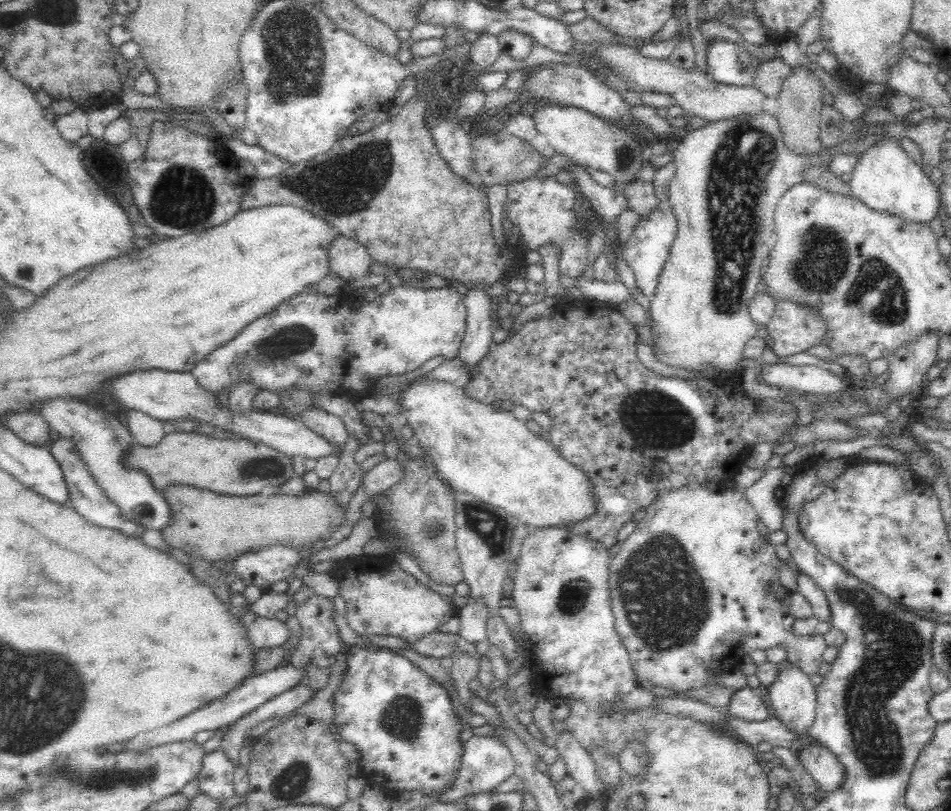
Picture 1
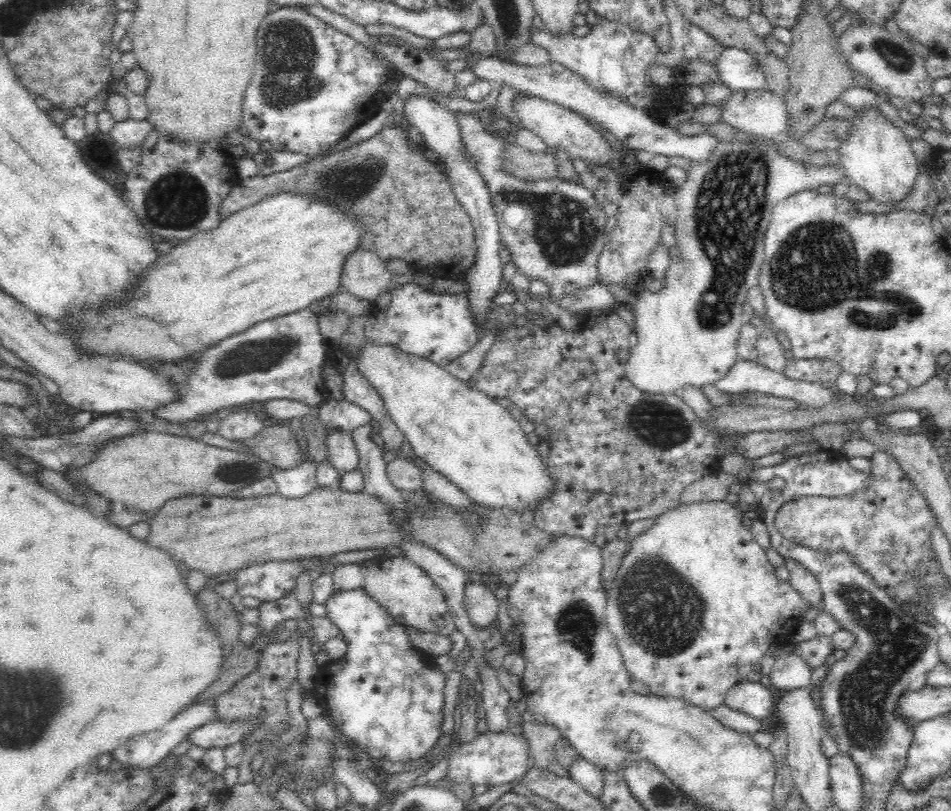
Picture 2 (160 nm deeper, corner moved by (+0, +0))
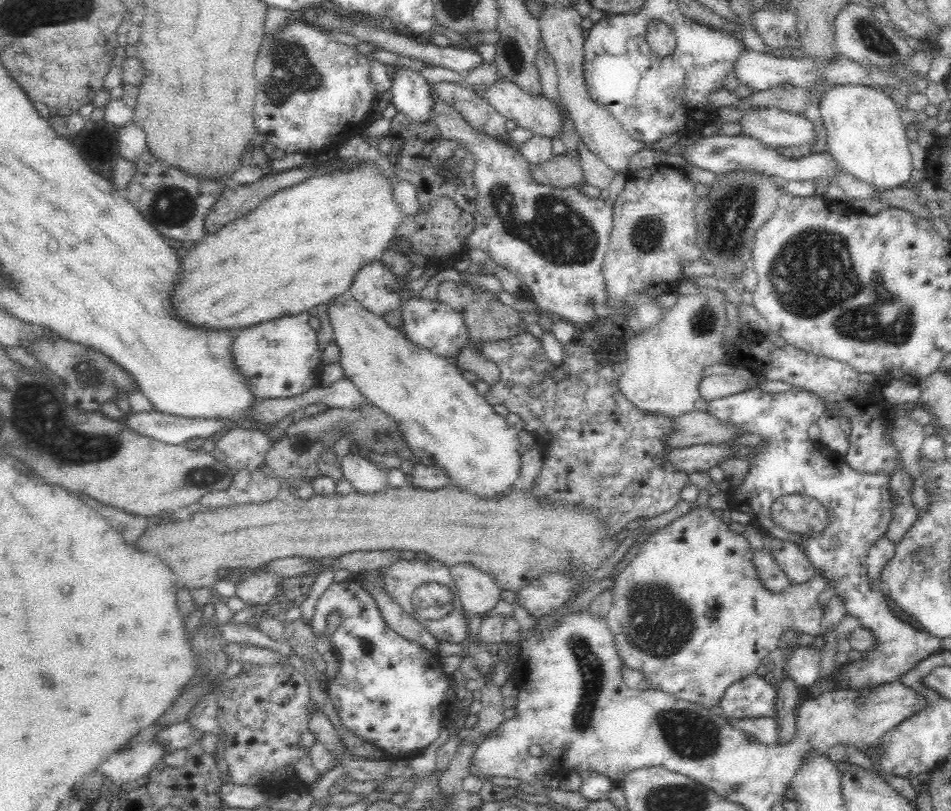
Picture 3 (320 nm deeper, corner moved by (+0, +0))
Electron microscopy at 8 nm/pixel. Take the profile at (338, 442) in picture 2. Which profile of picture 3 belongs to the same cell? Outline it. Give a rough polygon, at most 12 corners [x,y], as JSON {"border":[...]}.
{"border":[[351,451],[339,461],[356,492],[389,486],[388,470]]}

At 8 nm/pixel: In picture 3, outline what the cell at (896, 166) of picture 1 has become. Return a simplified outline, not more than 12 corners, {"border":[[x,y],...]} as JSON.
{"border":[[830,85],[827,151],[877,188],[909,185],[901,110],[880,87]]}

